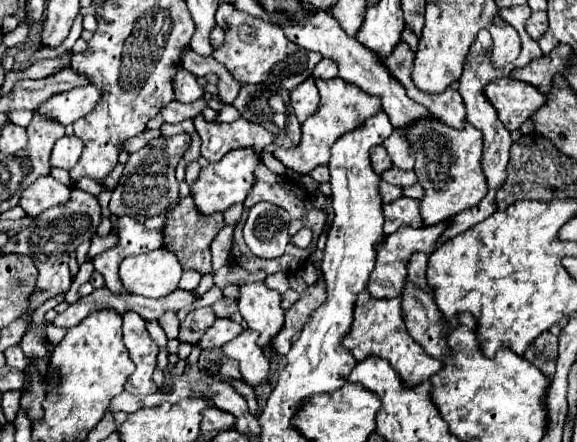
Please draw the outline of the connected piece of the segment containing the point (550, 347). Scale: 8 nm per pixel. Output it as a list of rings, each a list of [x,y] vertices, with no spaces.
[[[543,332],[527,348],[525,358],[551,378],[555,374],[555,364],[557,364],[557,336],[553,336],[551,332]]]

